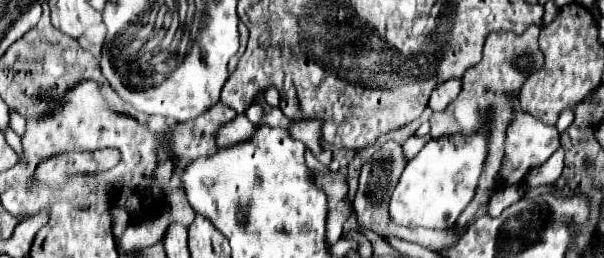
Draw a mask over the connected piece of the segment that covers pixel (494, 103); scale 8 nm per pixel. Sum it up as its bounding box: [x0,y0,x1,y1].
[429,27,543,211]

